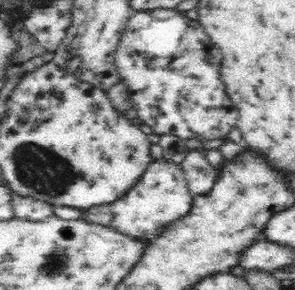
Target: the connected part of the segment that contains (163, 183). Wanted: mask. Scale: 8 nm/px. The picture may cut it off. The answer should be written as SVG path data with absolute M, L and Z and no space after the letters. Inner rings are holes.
M158 159L148 165L148 171L140 177L140 181L118 201L90 207L84 211L84 220L90 223L114 227L118 233L138 237L138 239L152 239L160 235L160 231L178 217L184 217L190 211L192 195L188 191L188 183L181 167Z

